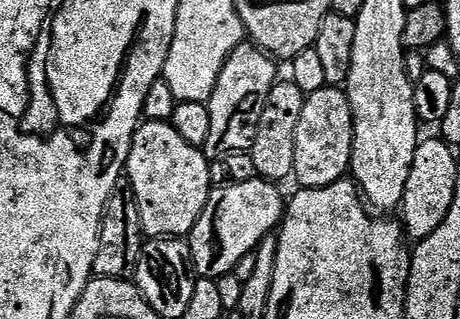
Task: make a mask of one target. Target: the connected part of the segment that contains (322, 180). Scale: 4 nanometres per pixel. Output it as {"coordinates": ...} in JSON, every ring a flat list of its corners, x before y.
{"coordinates":[[326,86,307,96,303,114,299,117,299,129,295,133,295,165,293,175,301,182,302,188,326,187,335,181,346,178,350,170,351,149,353,148,353,114,349,96,341,87]]}

